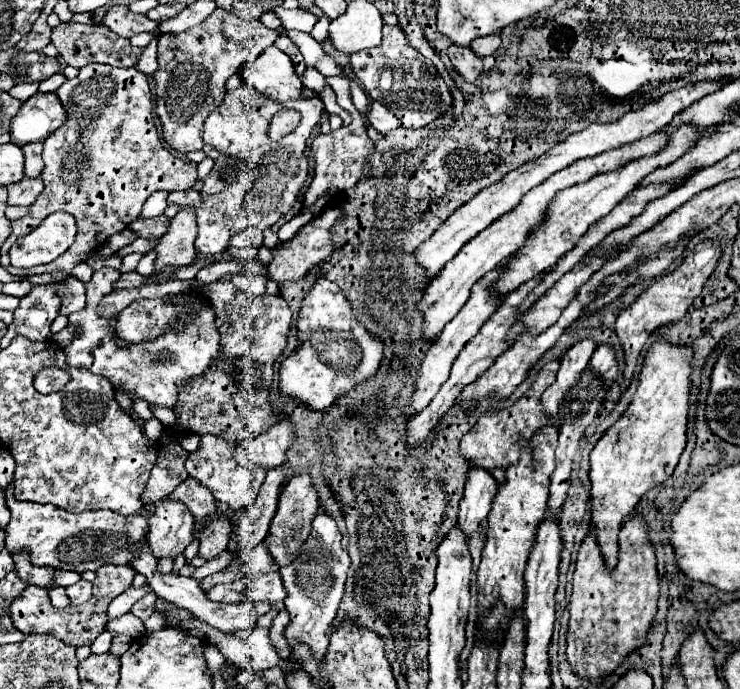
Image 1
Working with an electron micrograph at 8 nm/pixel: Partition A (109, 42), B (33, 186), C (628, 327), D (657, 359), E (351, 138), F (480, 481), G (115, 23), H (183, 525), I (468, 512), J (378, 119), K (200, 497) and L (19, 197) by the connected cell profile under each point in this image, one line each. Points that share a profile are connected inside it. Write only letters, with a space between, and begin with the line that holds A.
A
B L
C
D
E
F I
G
H
J
K

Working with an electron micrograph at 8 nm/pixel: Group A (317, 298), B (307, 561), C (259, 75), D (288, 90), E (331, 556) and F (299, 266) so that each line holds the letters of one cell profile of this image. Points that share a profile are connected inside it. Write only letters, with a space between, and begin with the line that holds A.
A
B E
C D
F

